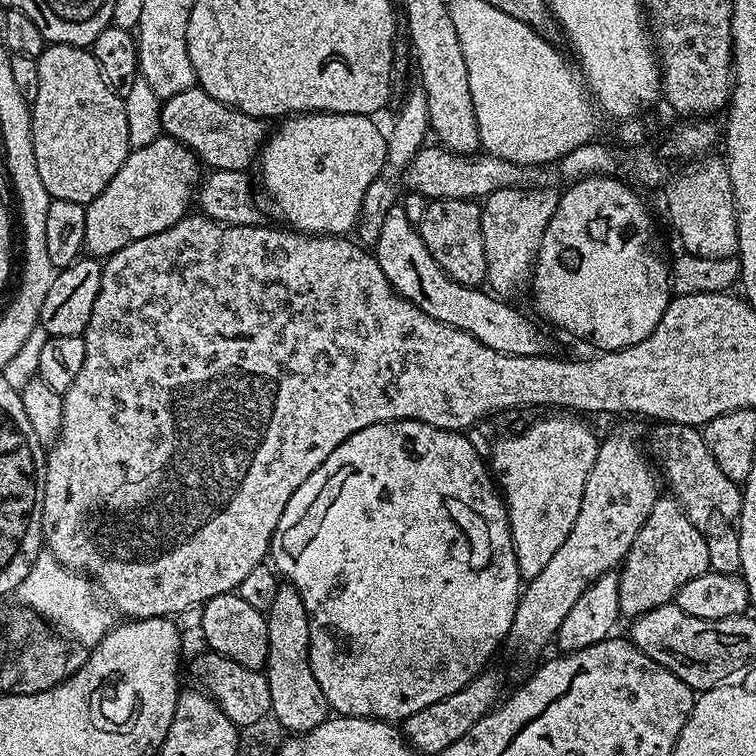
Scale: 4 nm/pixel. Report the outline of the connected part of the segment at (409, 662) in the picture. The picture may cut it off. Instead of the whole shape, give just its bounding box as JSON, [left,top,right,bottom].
[270,420,522,722]

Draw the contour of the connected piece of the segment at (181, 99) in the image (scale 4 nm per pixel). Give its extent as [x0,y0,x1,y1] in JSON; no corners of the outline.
[160,86,266,172]

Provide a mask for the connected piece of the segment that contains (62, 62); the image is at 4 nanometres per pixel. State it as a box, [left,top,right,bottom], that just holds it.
[30,44,130,206]

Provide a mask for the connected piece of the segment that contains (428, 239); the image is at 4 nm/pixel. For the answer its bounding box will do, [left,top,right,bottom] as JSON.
[418,200,488,288]

